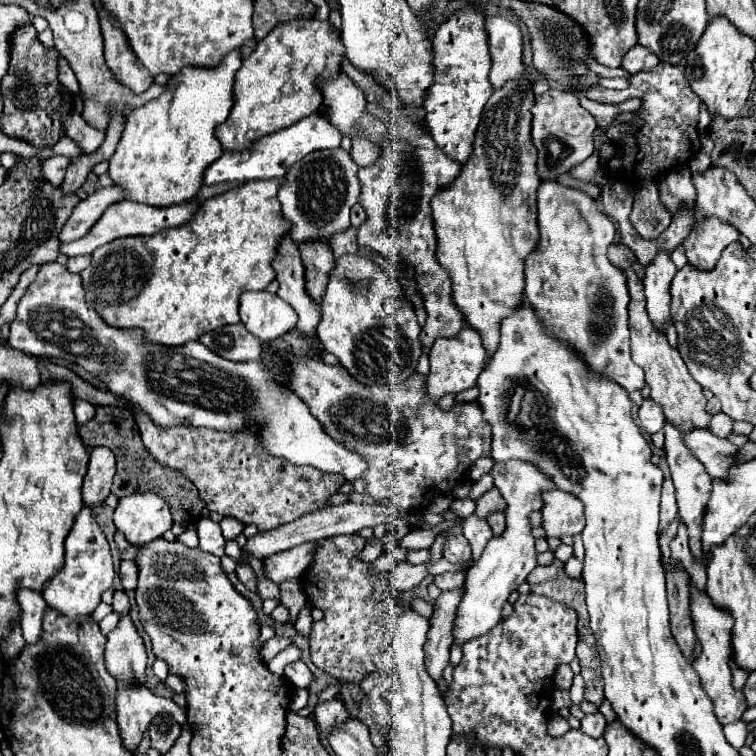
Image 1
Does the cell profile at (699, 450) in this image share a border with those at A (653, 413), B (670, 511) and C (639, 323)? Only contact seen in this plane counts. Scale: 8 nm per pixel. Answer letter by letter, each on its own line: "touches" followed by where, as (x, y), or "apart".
A: apart
B: apart
C: touches (695, 428)

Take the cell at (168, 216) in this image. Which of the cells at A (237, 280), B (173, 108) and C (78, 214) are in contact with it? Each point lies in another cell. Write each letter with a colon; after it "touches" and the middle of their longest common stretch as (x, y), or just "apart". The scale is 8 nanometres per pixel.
A: touches (147, 235)
B: touches (154, 205)
C: touches (95, 222)

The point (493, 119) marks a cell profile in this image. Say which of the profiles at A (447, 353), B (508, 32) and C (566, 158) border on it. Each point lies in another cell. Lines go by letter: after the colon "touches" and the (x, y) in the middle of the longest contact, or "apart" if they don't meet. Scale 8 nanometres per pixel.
A: touches (479, 337)
B: touches (511, 80)
C: touches (531, 139)

